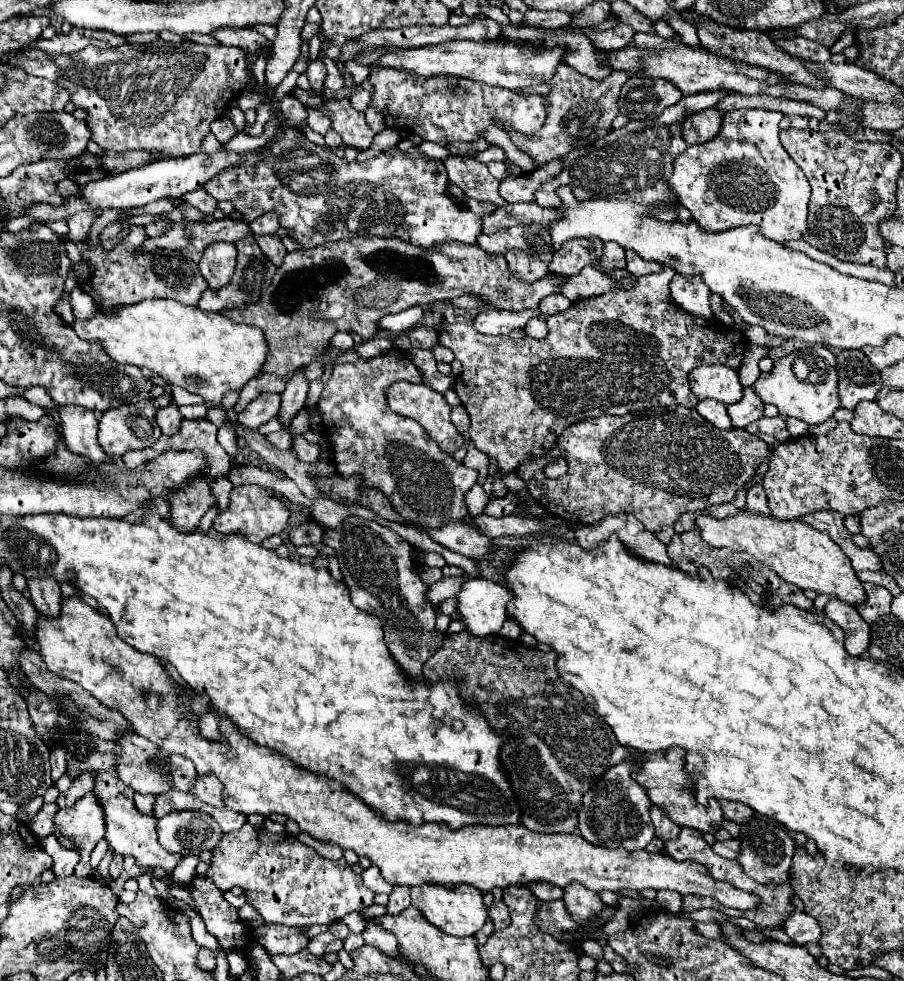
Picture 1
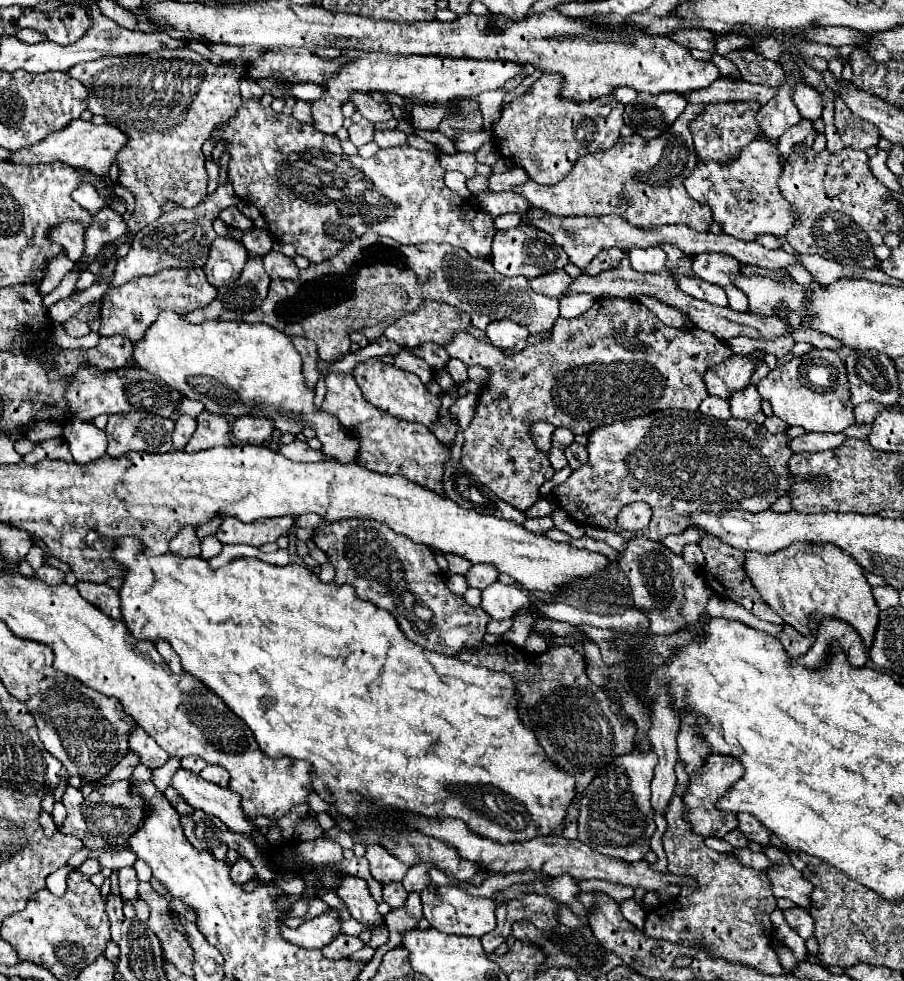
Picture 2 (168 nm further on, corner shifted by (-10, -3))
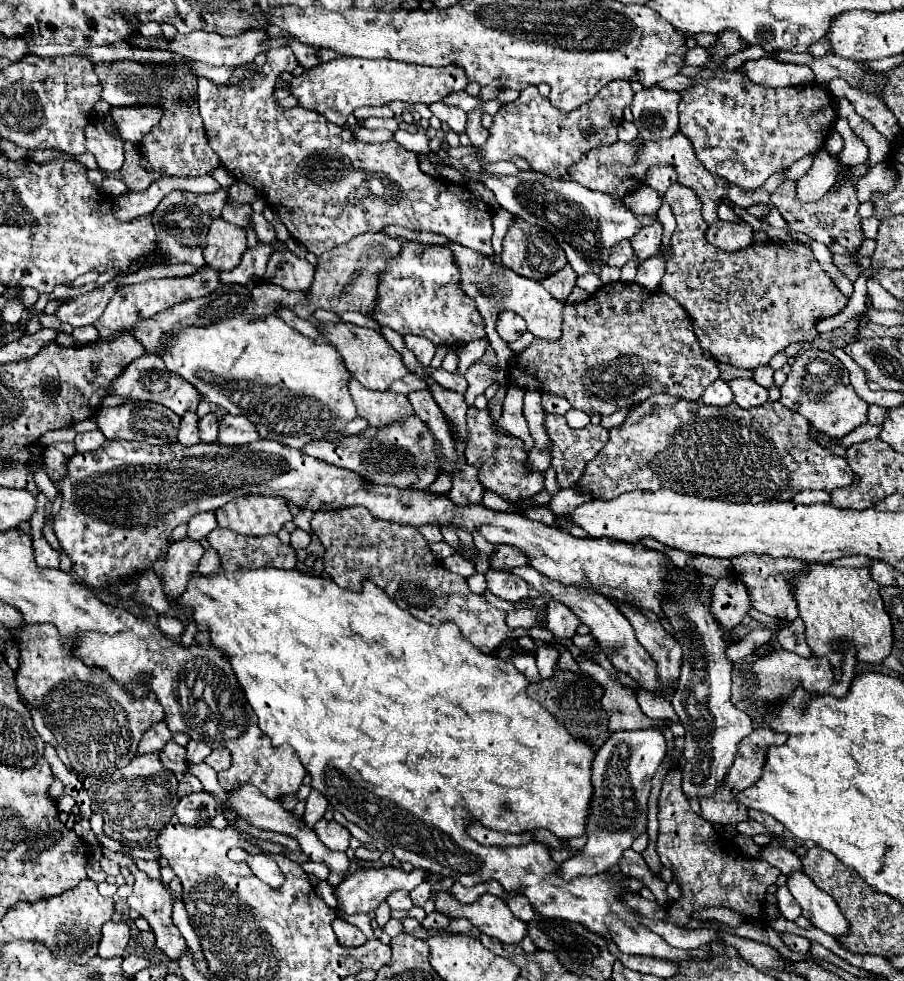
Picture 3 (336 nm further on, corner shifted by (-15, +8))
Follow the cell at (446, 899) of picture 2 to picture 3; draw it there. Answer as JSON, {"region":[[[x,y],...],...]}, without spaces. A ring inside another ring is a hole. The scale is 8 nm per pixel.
{"region":[[[449,890],[435,892],[435,910],[445,914],[449,920],[467,918],[473,926],[477,926],[483,934],[495,936],[501,942],[517,944],[527,934],[527,924],[513,916],[509,906],[491,894],[483,894],[479,900],[471,904],[453,902]]]}

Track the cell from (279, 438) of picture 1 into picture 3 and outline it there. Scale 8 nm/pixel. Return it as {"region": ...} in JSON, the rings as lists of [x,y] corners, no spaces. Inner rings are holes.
{"region":[[[411,416],[403,422],[393,422],[383,428],[369,426],[359,434],[333,440],[333,442],[311,440],[301,450],[317,460],[353,470],[375,484],[391,484],[391,486],[403,486],[403,488],[411,486],[411,488],[425,490],[439,474],[435,440],[431,438],[429,428],[417,416]]]}

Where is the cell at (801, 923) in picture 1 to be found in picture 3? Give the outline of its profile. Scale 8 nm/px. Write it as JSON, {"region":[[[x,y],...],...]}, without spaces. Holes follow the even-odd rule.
{"region":[[[781,886],[777,890],[777,902],[779,902],[779,912],[787,918],[787,920],[795,920],[801,916],[801,906],[795,902],[795,898],[791,896],[791,892],[787,890],[787,886]]]}

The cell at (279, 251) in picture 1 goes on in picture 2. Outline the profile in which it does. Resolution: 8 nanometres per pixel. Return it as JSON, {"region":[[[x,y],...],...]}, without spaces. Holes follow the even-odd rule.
{"region":[[[270,251],[264,257],[264,271],[268,273],[270,279],[290,279],[296,281],[298,279],[298,267],[294,265],[294,261],[282,253],[274,253]]]}

